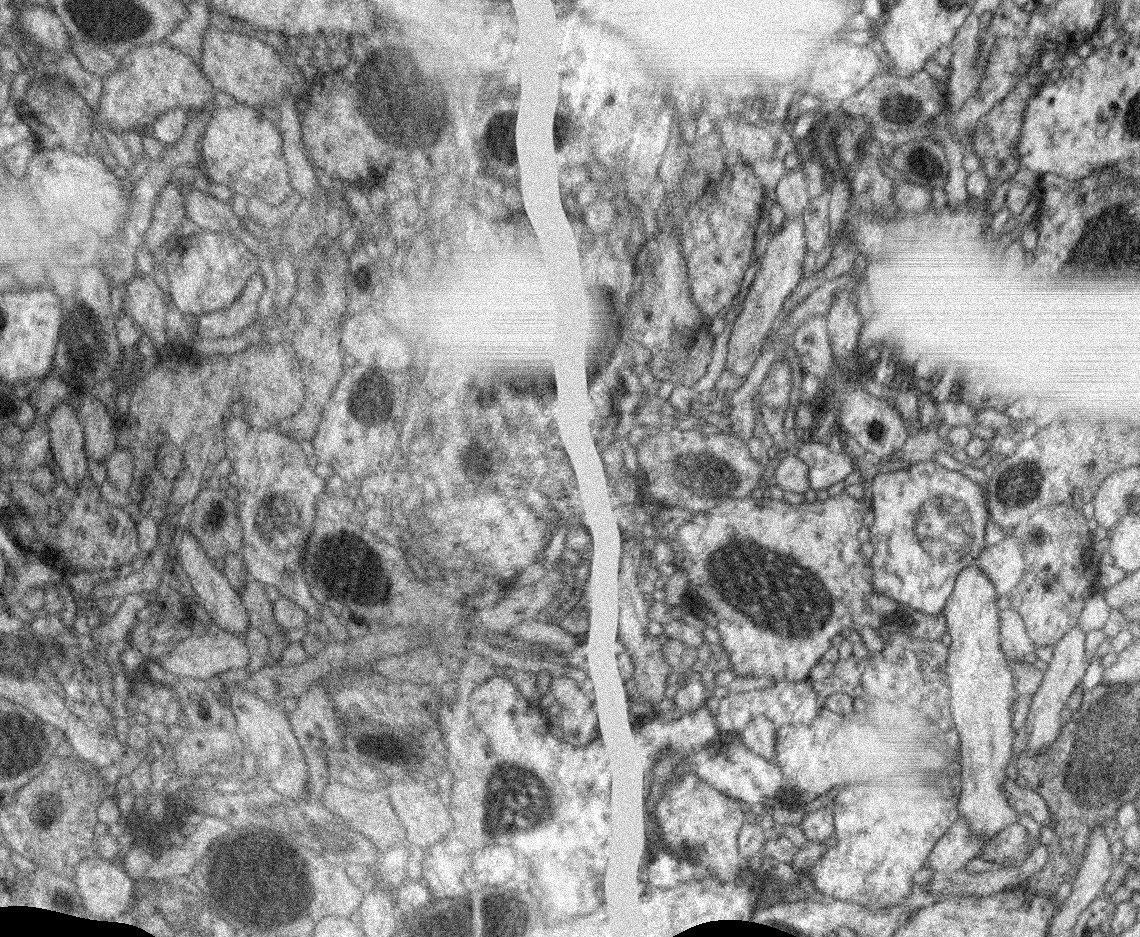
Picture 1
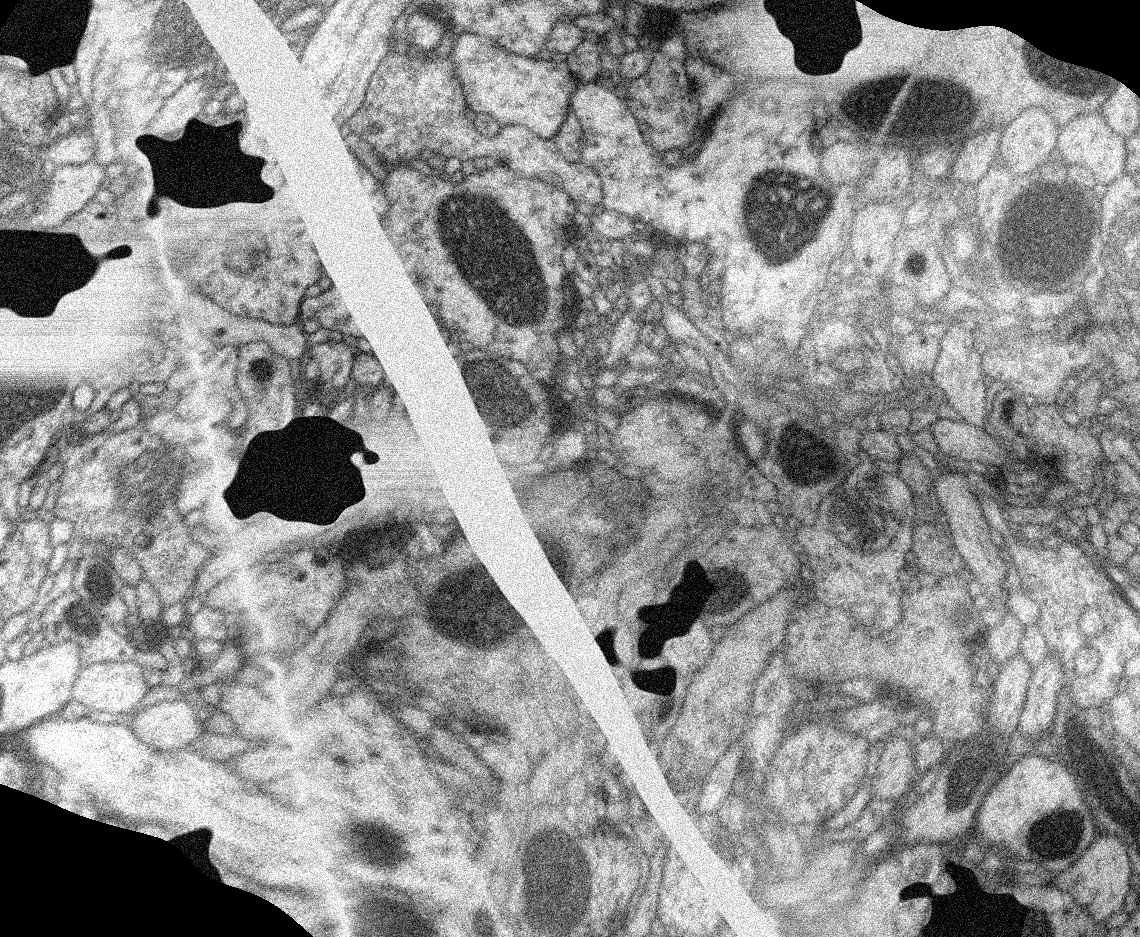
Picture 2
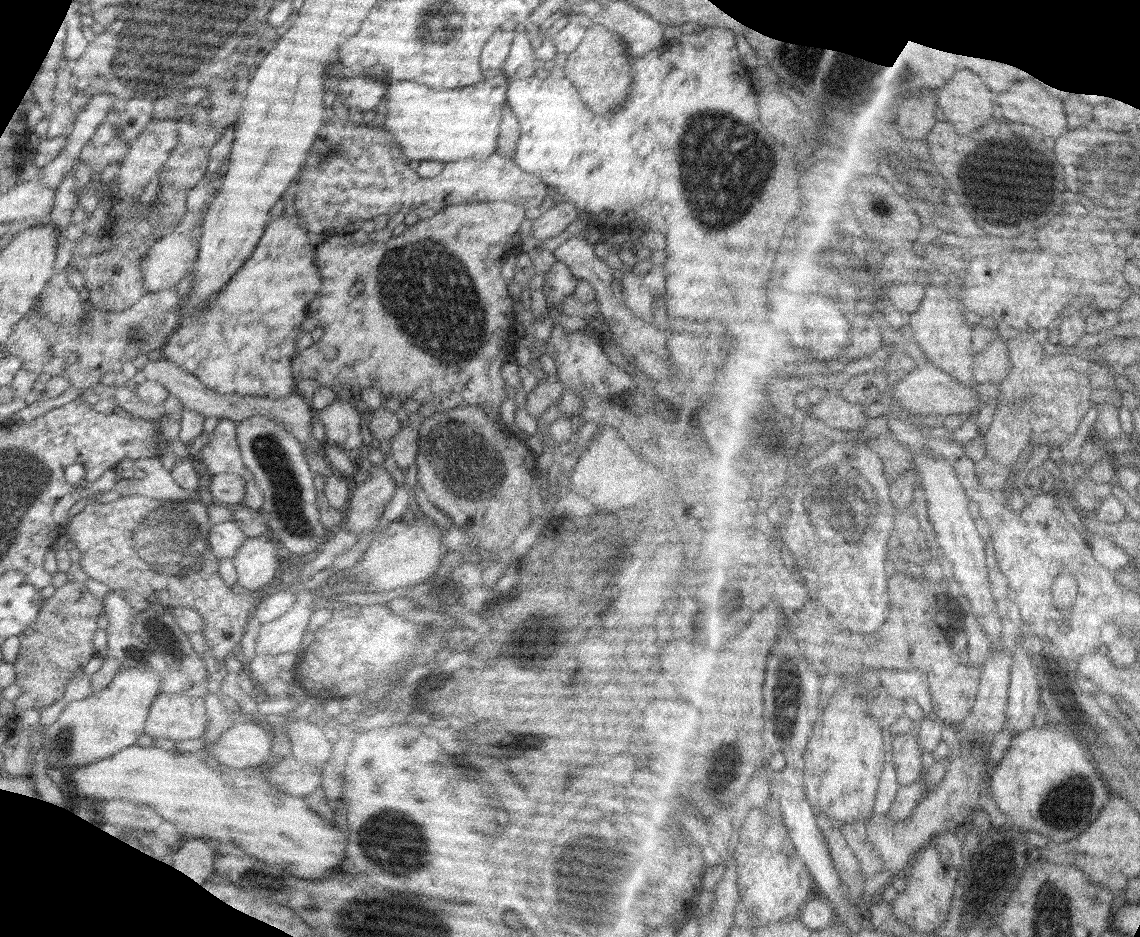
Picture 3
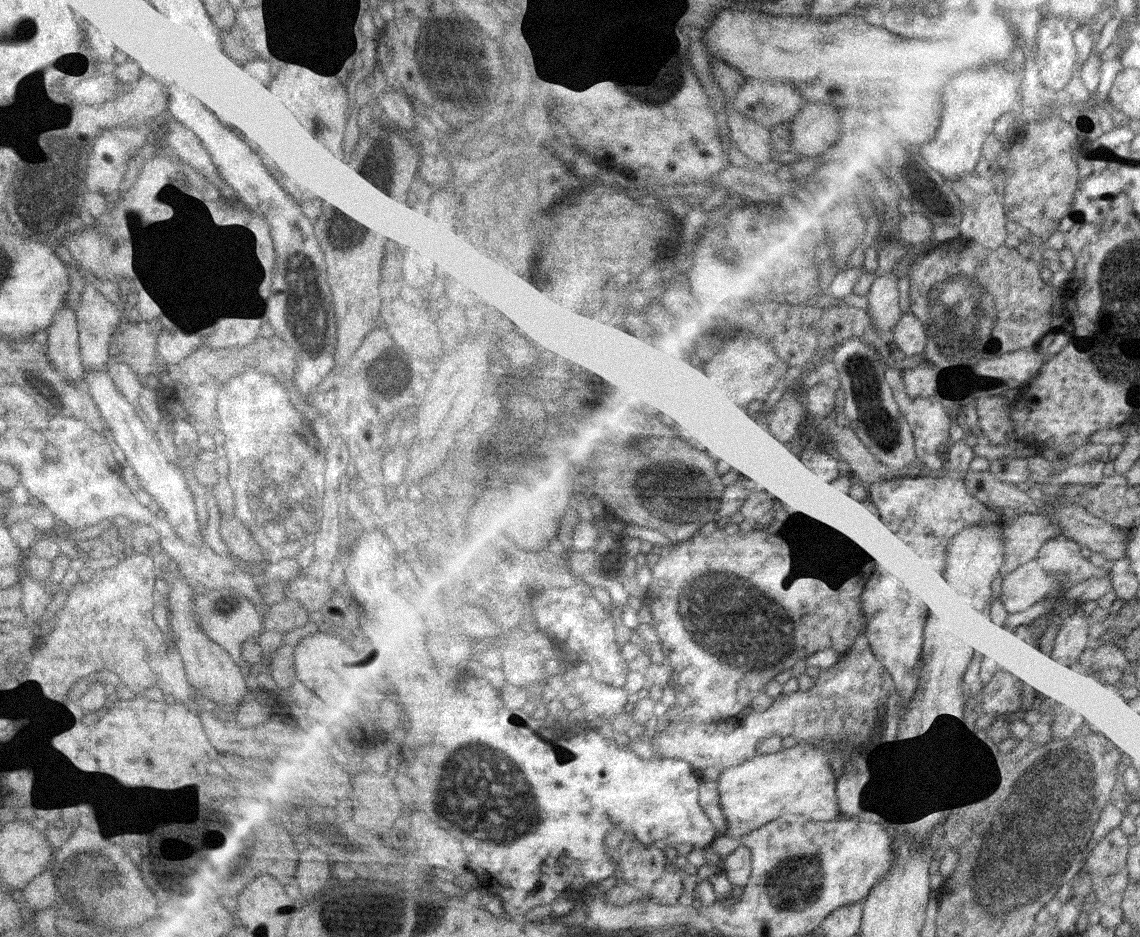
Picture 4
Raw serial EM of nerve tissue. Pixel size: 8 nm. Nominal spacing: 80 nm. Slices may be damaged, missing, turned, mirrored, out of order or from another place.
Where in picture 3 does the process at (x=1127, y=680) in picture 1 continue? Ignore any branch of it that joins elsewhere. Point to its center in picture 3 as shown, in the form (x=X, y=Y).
(x=84, y=124)

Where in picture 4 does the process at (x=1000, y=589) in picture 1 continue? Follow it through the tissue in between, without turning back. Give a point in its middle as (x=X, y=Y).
(x=1030, y=584)

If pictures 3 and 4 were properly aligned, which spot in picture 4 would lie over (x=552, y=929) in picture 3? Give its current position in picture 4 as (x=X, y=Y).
(x=488, y=14)

